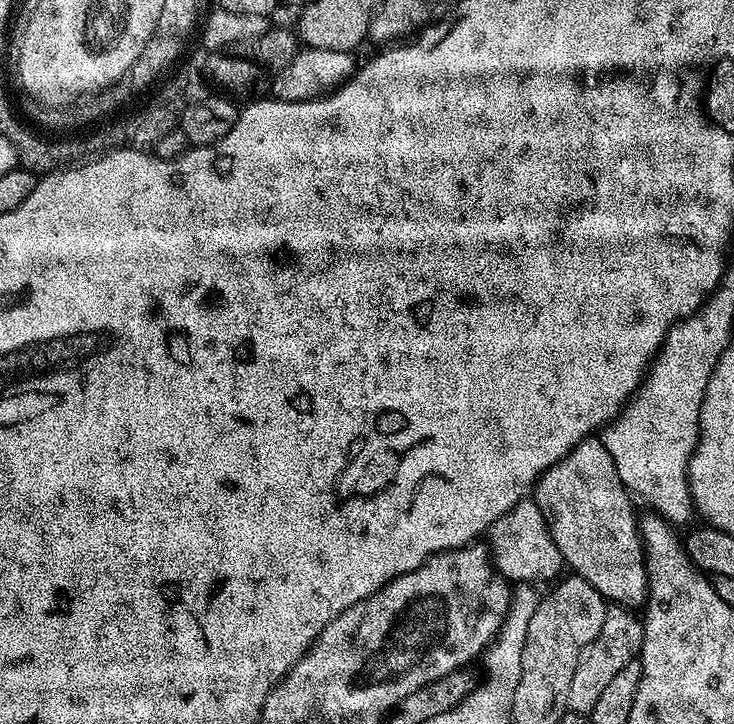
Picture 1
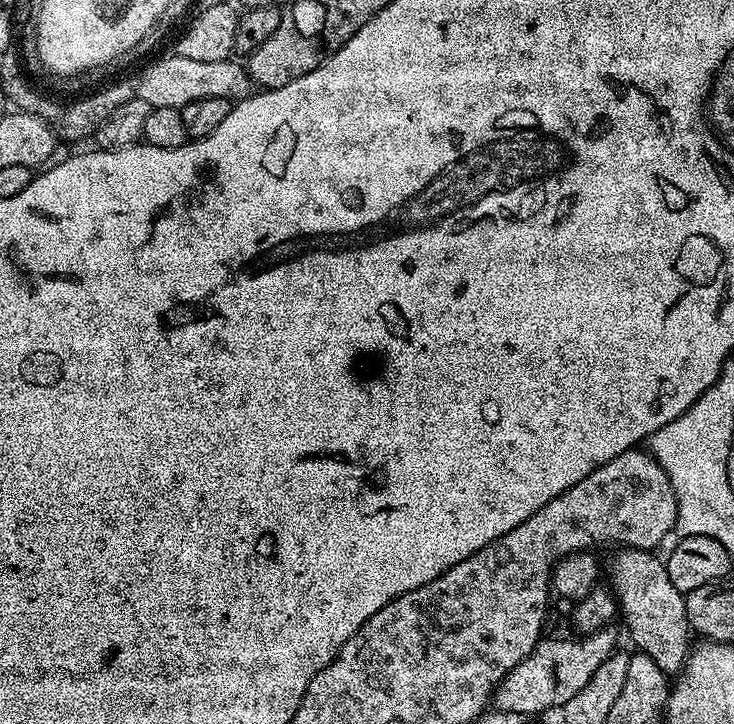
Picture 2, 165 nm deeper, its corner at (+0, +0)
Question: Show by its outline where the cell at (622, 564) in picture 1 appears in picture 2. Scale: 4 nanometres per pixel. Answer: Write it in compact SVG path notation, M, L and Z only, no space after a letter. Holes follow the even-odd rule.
M621 547L617 552L620 553L612 560L610 587L616 594L618 612L622 620L624 616L629 638L639 651L654 658L663 672L679 673L690 651L685 593L678 591L674 582L670 582L667 563L661 557L659 560L655 551Z

